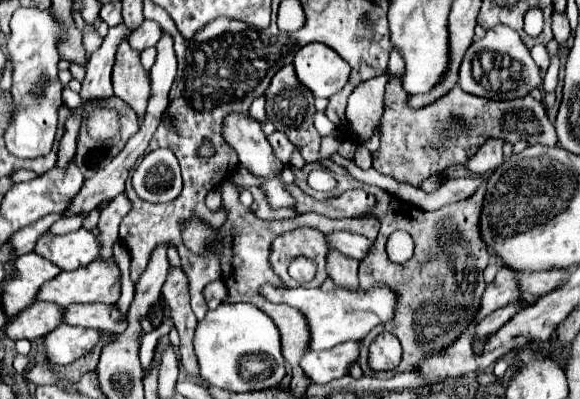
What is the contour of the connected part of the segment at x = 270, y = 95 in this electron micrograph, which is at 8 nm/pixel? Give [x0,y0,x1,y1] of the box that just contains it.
[267,65,321,163]

